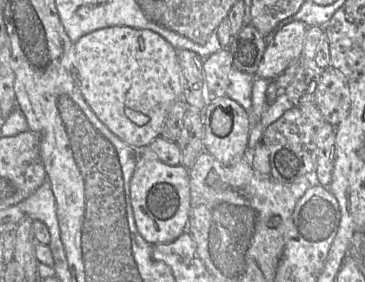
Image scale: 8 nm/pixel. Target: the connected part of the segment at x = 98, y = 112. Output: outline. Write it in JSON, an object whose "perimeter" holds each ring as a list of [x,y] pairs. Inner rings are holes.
{"perimeter":[[[111,26],[82,36],[73,44],[73,75],[74,71],[79,90],[97,118],[118,138],[137,150],[147,149],[154,139],[161,136],[170,108],[182,98],[177,51],[163,37],[149,29]],[[126,108],[147,115],[148,123],[143,126],[132,123],[126,117]]]}

